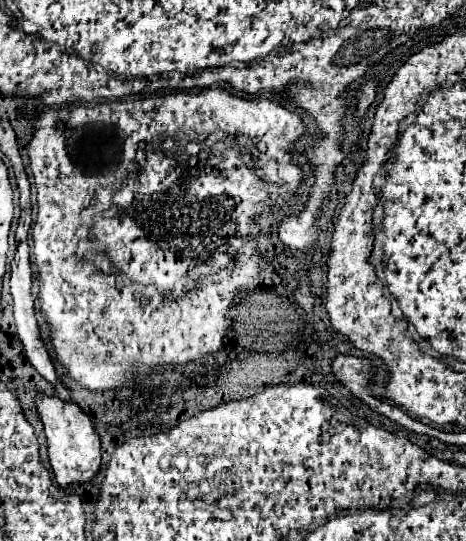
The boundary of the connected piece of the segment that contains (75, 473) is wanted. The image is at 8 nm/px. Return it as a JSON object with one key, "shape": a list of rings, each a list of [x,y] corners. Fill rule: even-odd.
{"shape":[[[37,394],[37,410],[45,424],[45,434],[49,442],[49,458],[51,468],[55,472],[55,480],[61,488],[73,488],[75,484],[91,482],[101,466],[101,442],[91,424],[91,420],[79,410],[73,402],[63,402],[57,396]]]}

